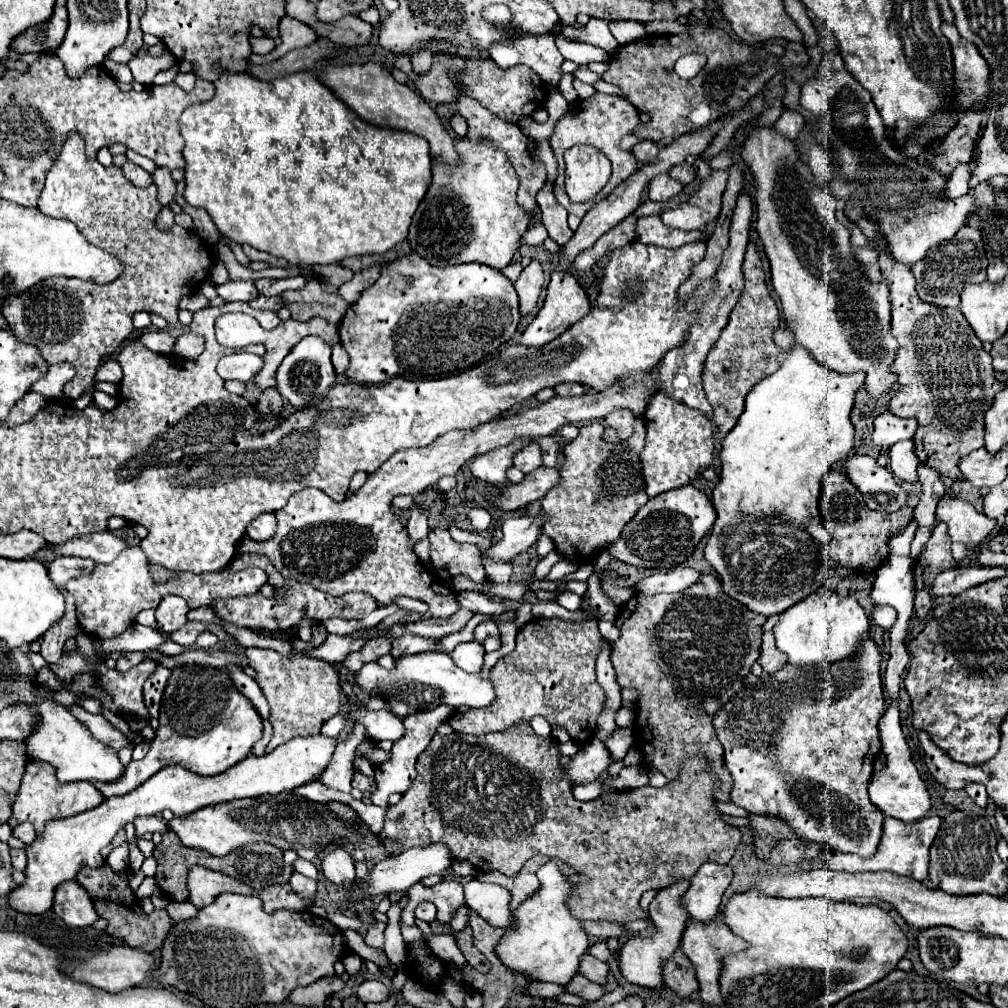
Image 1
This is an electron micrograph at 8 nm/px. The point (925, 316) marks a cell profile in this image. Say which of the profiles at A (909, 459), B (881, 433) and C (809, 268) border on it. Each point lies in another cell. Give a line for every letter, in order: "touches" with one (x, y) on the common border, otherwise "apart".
A: touches (915, 451)
B: touches (908, 417)
C: touches (894, 338)

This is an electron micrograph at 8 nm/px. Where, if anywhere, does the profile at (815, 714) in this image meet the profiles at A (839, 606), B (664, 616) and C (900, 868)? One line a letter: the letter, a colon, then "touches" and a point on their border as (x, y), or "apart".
A: touches (831, 662)
B: touches (721, 743)
C: touches (860, 855)

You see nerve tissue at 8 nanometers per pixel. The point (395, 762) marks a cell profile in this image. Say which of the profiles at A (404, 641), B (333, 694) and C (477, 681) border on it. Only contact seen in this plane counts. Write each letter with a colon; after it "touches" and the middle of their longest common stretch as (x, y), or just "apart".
A: apart
B: apart
C: touches (430, 709)

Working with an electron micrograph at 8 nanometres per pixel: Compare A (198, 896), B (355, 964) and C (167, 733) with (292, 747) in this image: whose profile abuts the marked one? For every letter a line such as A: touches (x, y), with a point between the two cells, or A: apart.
A: apart
B: apart
C: touches (212, 775)

